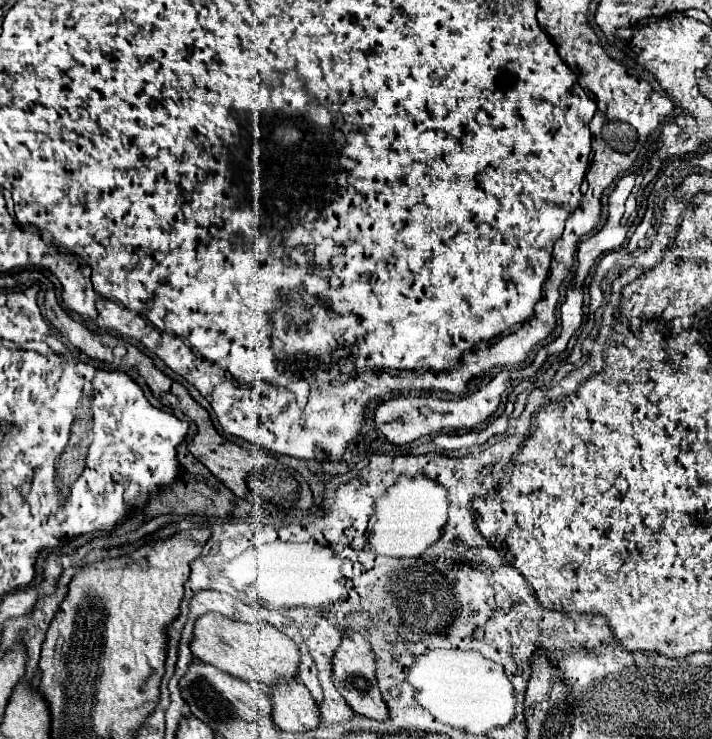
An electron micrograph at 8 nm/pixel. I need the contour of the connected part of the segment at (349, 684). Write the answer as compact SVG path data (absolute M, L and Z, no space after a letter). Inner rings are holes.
M346 630L342 634L342 642L332 656L332 682L356 714L386 720L386 704L380 696L378 682L374 680L374 654L370 652L370 644L354 630Z

